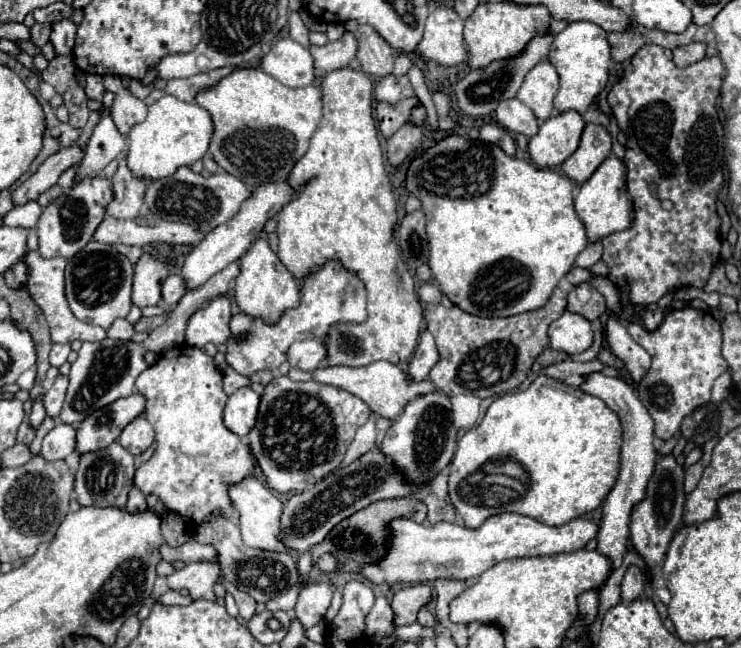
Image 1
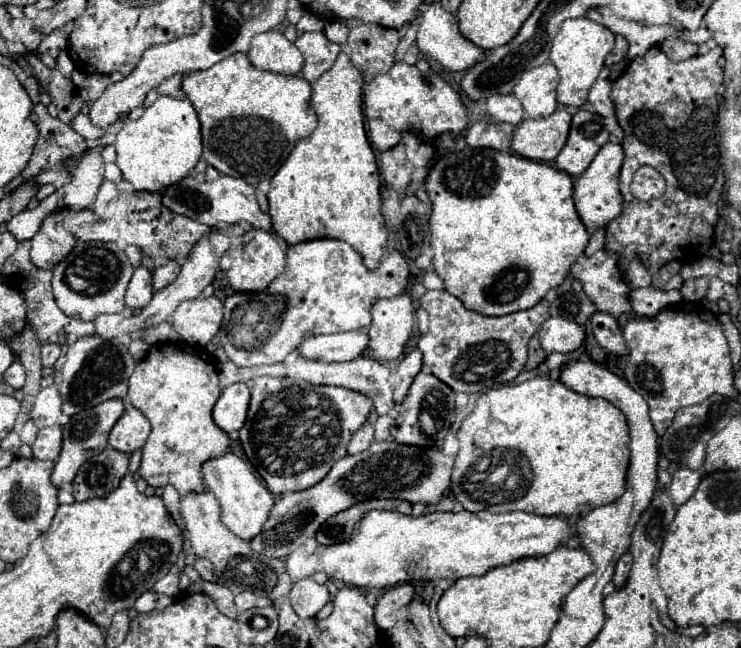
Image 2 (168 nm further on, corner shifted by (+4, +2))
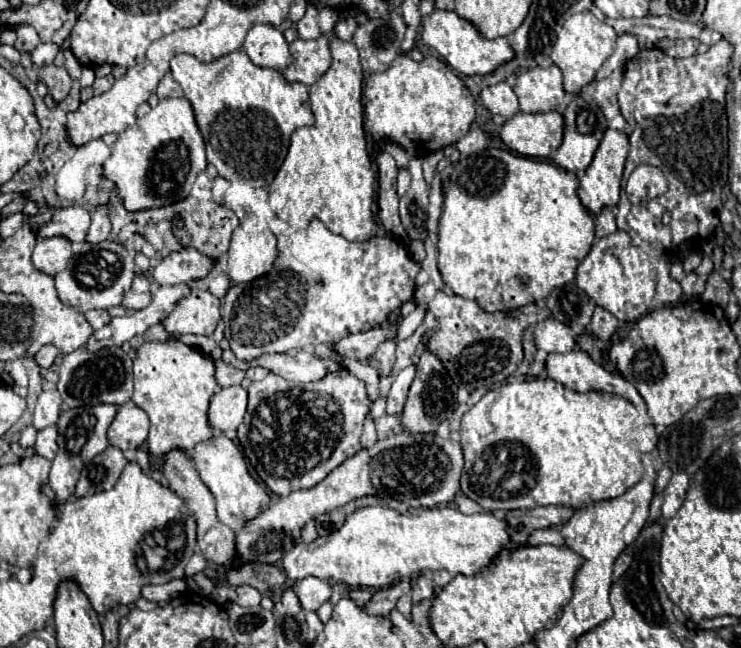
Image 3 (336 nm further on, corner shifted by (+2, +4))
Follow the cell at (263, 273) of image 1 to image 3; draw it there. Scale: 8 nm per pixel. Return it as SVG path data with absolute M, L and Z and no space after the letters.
M244 216L240 220L240 226L232 234L230 250L228 250L228 276L234 284L242 282L252 282L264 274L268 274L274 268L274 260L278 258L278 248L276 248L276 238L270 232L266 222L260 222L254 216Z

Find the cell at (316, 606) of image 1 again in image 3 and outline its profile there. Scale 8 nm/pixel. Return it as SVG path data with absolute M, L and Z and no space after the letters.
M308 576L294 584L294 592L306 612L318 610L324 602L328 602L332 596L332 588L326 580Z

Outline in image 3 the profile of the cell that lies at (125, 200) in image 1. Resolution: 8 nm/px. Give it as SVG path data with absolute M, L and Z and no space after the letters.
M96 206L92 210L92 226L88 230L88 242L102 242L110 236L110 220L108 220L108 206Z

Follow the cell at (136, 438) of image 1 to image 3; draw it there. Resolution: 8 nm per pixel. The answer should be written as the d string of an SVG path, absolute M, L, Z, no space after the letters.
M132 400L118 406L118 414L108 430L108 442L122 452L138 450L148 438L150 420L148 414L138 408Z

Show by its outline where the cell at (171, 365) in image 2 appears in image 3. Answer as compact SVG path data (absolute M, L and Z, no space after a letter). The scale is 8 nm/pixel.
M144 342L134 358L134 394L132 402L150 418L148 454L150 468L162 470L166 454L172 450L188 452L198 442L212 440L214 432L208 422L210 398L218 390L214 378L214 360L180 342Z

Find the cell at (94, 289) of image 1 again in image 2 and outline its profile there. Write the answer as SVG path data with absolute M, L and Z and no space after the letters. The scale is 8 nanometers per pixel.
M78 242L74 250L54 266L52 290L58 308L72 318L94 320L104 312L122 312L124 292L132 278L134 266L128 262L126 254L114 242Z

